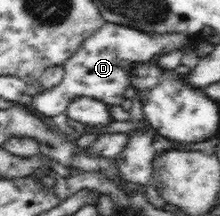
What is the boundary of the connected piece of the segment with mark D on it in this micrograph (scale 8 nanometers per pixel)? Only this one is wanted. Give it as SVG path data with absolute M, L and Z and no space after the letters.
M106 21L64 62L63 80L35 95L32 106L39 116L45 118L65 113L70 100L80 96L99 99L107 105L119 106L126 99L123 93L129 88L129 68L133 68L133 64L175 51L183 47L189 37L191 35L187 34L149 35L122 24L115 24L113 21Z

